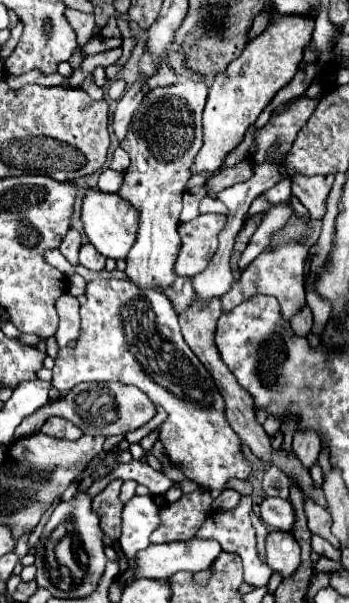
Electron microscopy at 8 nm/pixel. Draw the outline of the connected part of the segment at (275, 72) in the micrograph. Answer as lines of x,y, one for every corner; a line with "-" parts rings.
280,17
252,39
242,55
234,59
224,73
214,77
204,109
204,145
198,151
192,175
208,173
206,183
216,177
226,163
226,157
244,141
248,127
256,123
260,113
272,103
276,93
286,87
298,71
302,51
310,43
312,21
308,17

